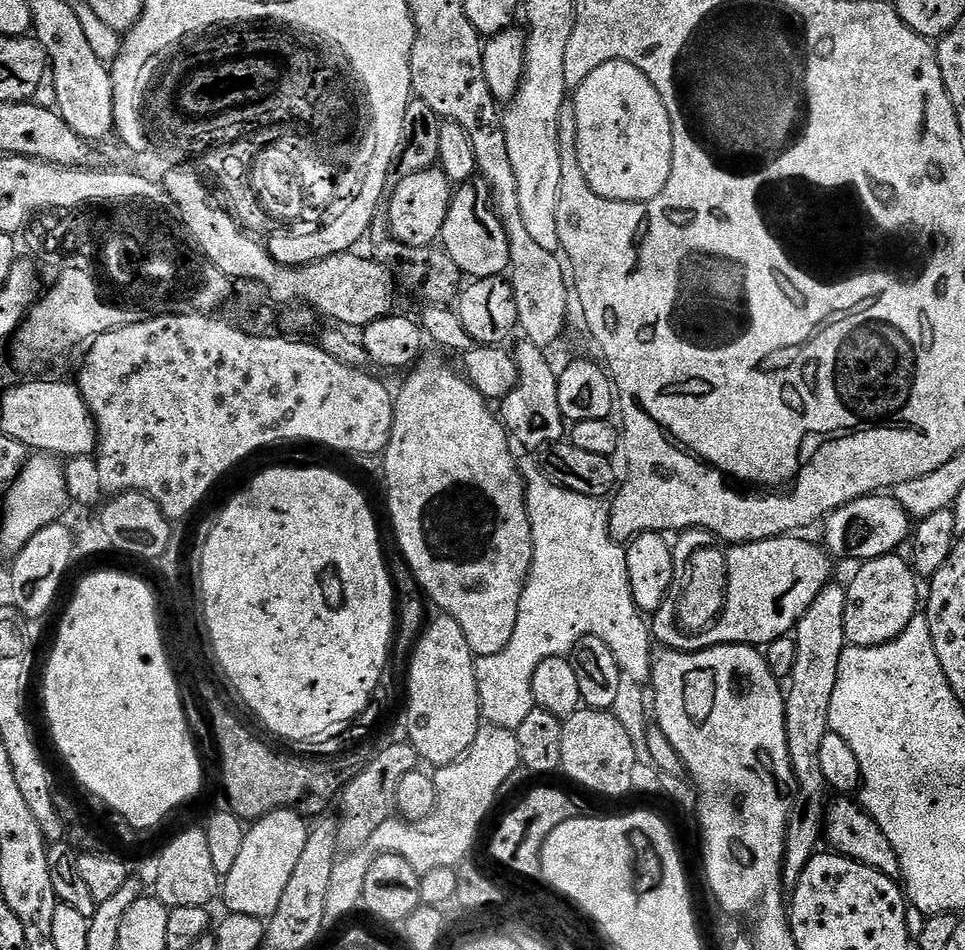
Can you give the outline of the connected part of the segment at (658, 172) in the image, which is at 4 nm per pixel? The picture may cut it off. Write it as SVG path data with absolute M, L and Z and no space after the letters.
M625 60L603 63L575 89L576 153L587 184L608 201L652 201L665 189L673 169L673 124L662 96L646 74Z

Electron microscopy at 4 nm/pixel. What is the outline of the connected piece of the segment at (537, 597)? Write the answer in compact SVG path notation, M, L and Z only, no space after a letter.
M524 454L518 460L532 531L532 568L522 590L518 622L514 622L514 634L506 644L506 650L489 656L476 656L480 715L487 723L513 730L522 726L523 720L536 707L532 689L534 670L538 670L546 658L568 656L582 638L602 638L602 642L610 646L614 658L618 658L621 673L643 686L651 681L654 659L654 637L645 613L634 602L630 578L627 577L626 548L612 536L608 521L609 505L598 497L586 497L556 484L544 473L541 461L532 456L535 455Z

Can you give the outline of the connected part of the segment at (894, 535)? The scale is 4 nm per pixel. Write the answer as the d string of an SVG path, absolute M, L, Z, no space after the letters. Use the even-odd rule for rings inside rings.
M877 494L863 496L839 508L823 521L824 540L822 544L833 557L863 562L893 555L910 536L910 517L895 495ZM909 524L909 528L908 528ZM836 555L836 556L835 556Z

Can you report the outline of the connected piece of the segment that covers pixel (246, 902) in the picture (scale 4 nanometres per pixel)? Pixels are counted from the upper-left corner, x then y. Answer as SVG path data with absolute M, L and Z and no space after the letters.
M281 810L266 814L245 831L242 851L238 853L230 874L222 880L222 901L224 900L229 913L250 914L262 921L267 921L274 915L278 910L278 902L282 902L282 893L294 874L294 865L298 863L298 857L306 846L309 827L309 821L299 811Z

